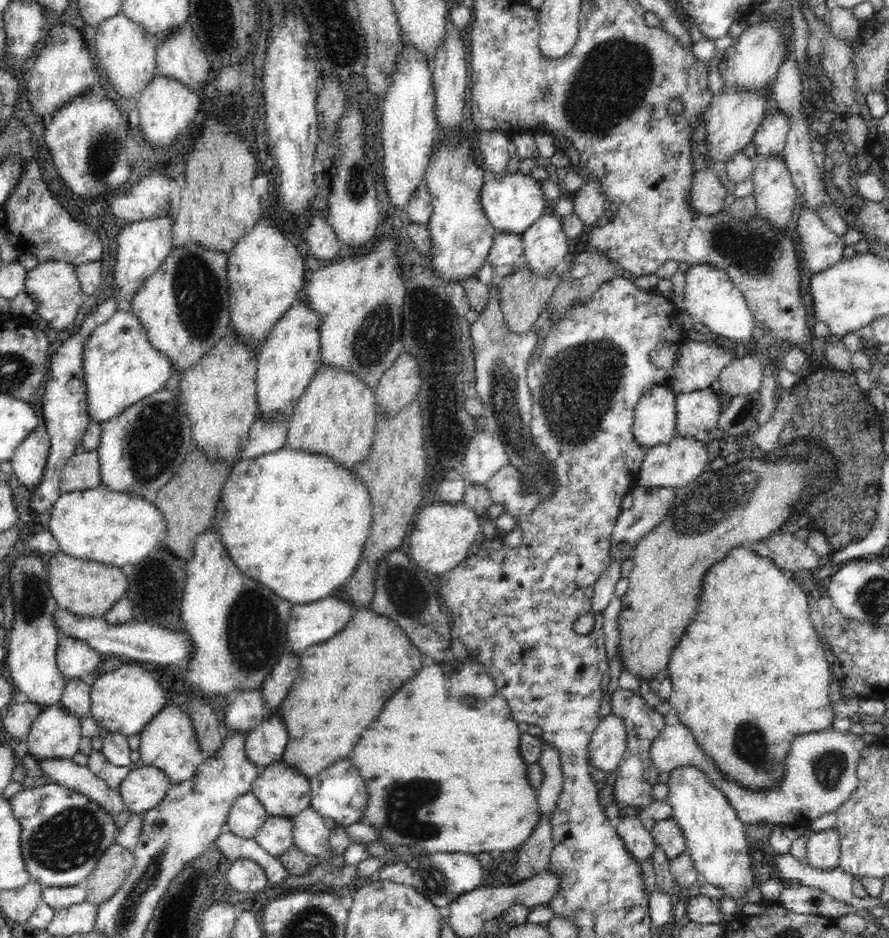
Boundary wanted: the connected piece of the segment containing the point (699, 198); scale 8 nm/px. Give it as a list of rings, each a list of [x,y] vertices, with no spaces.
[[[700,165],[690,192],[690,207],[694,214],[715,215],[724,208],[728,190],[718,177],[718,169]]]

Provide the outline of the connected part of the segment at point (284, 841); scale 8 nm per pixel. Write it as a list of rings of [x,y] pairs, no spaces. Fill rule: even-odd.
[[[269,816],[253,838],[266,852],[280,857],[293,844],[293,819]]]

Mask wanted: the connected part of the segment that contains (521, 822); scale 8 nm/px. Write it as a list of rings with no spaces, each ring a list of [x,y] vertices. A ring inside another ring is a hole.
[[[428,658],[428,666],[424,666],[416,674],[416,682],[424,682],[424,684],[414,684],[414,678],[408,680],[408,684],[406,682],[402,684],[402,688],[388,700],[388,704],[384,706],[384,710],[380,712],[376,722],[366,732],[362,733],[354,750],[349,754],[349,759],[359,770],[368,788],[368,800],[361,816],[362,821],[377,828],[380,842],[392,844],[393,846],[408,846],[418,852],[424,852],[424,854],[436,854],[438,852],[475,854],[483,851],[491,852],[492,850],[504,852],[520,847],[532,834],[532,829],[539,819],[537,790],[532,789],[532,786],[528,783],[528,764],[524,762],[520,754],[519,738],[521,734],[518,729],[519,724],[512,719],[508,702],[498,693],[492,675],[486,673],[484,667],[472,658],[461,661],[460,664],[455,661],[440,664]]]

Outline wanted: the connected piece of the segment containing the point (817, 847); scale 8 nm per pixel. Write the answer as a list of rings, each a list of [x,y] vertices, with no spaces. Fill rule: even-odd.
[[[836,827],[812,833],[805,848],[806,859],[812,867],[832,870],[839,866],[841,838]]]

